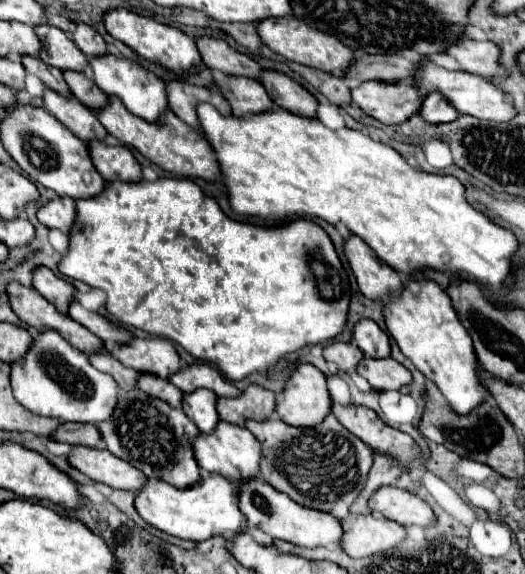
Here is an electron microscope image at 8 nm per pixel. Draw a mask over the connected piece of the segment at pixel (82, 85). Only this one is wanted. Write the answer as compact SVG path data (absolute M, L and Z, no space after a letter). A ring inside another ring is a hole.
M62 71L62 73L72 95L86 107L98 109L108 103L108 95L104 95L104 91L100 91L100 87L96 87L96 83L88 79L86 73L80 73L80 71Z

